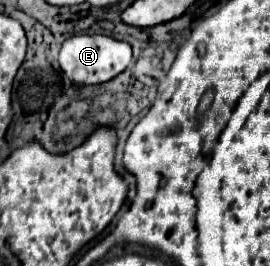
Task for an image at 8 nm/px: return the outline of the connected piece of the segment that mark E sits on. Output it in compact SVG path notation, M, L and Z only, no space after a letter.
M75 34L63 42L59 52L59 64L73 84L101 84L115 78L131 64L131 44L105 34Z

